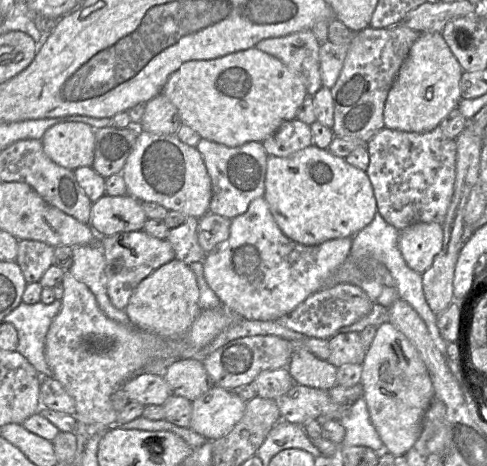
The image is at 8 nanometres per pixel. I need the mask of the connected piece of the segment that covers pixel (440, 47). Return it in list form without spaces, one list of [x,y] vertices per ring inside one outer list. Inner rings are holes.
[[[420,32],[388,93],[384,126],[404,132],[429,132],[455,109],[460,100],[460,80],[464,72],[439,32]]]

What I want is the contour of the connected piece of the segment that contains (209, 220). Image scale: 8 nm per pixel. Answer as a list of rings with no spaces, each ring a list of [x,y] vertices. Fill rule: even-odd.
[[[207,213],[199,219],[198,243],[206,255],[228,240],[230,224],[230,219],[212,213]]]

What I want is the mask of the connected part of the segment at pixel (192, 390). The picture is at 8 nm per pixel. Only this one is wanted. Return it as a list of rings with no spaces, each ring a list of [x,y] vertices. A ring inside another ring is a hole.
[[[183,358],[172,363],[163,373],[171,393],[190,401],[205,394],[212,386],[200,358]]]

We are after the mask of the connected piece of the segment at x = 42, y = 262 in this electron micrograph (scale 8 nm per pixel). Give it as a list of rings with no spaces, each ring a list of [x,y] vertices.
[[[19,240],[15,262],[19,265],[27,284],[39,282],[53,264],[54,247],[36,240]]]

